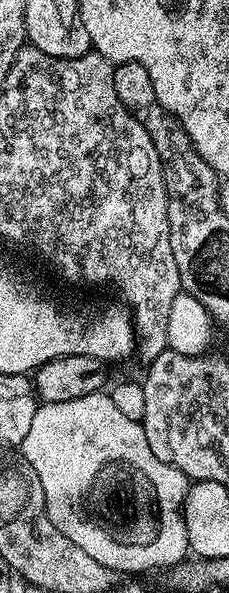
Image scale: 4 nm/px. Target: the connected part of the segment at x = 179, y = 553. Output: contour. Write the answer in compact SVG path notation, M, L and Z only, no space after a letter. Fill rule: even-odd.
M100 391L91 395L84 395L83 398L69 399L67 402L51 402L49 404L38 404L35 411L35 419L31 419L31 431L27 431L25 440L27 450L29 449L28 468L37 476L39 483L43 483L43 495L45 496L45 506L47 515L52 521L56 521L57 529L71 539L71 543L83 547L91 559L103 563L103 567L114 571L120 571L125 575L134 569L134 574L141 575L144 569L162 569L168 570L174 565L181 564L190 556L191 550L189 540L187 539L187 527L185 526L185 496L191 484L189 478L183 475L174 465L163 463L151 451L151 443L147 443L145 426L142 422L135 419L127 419L127 415L116 409L112 396L108 392ZM121 457L126 461L132 461L137 466L141 466L149 477L152 477L153 483L157 486L157 493L160 493L158 499L161 500L159 507L162 509L162 537L153 541L149 547L139 547L139 549L125 549L124 546L114 547L113 541L101 534L101 529L94 529L94 524L89 520L84 512L80 513L77 508L81 504L86 504L90 496L94 482L97 480L94 469L101 465L106 458Z

